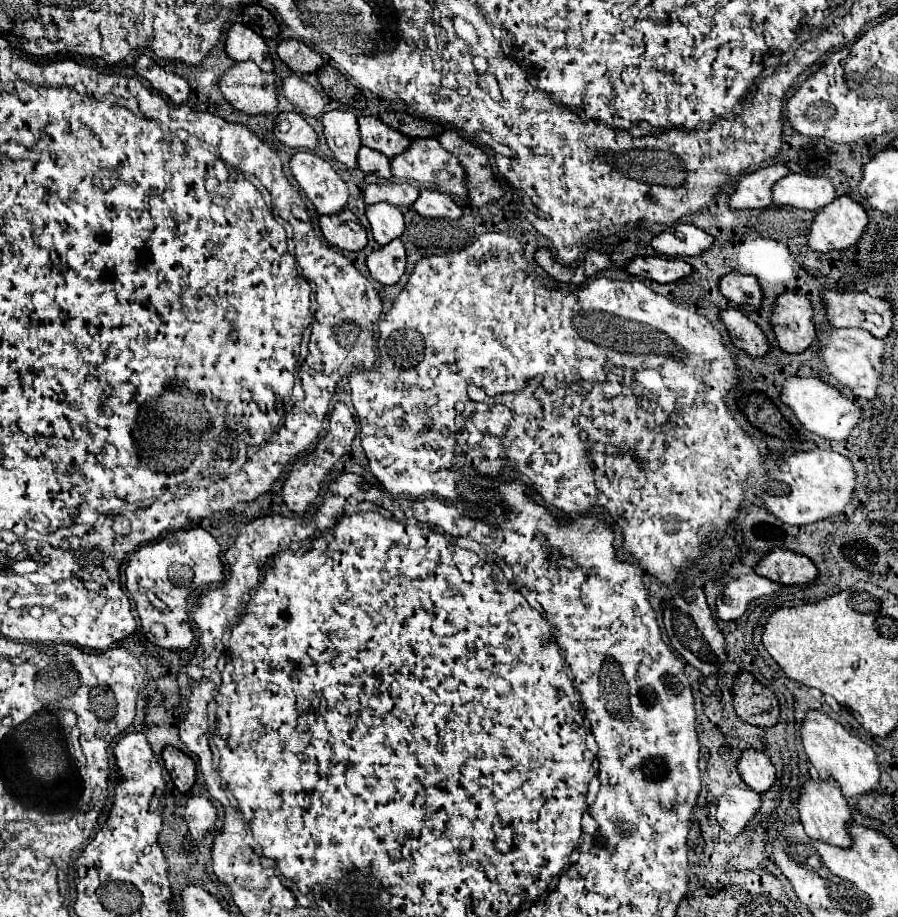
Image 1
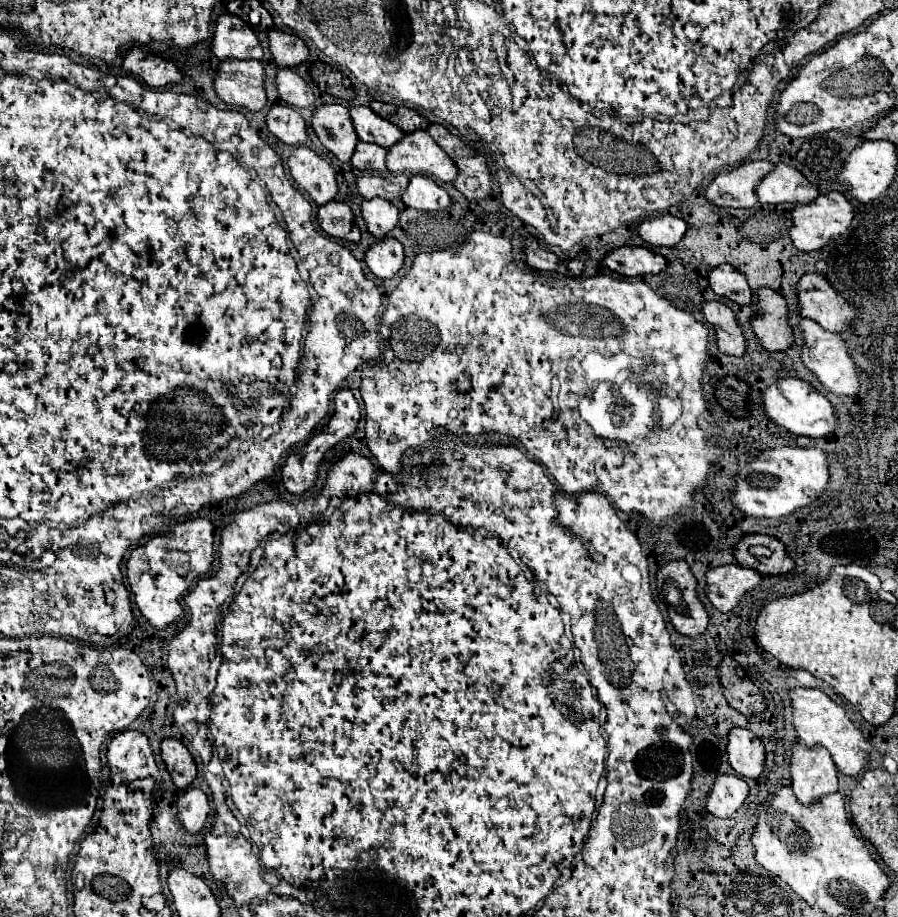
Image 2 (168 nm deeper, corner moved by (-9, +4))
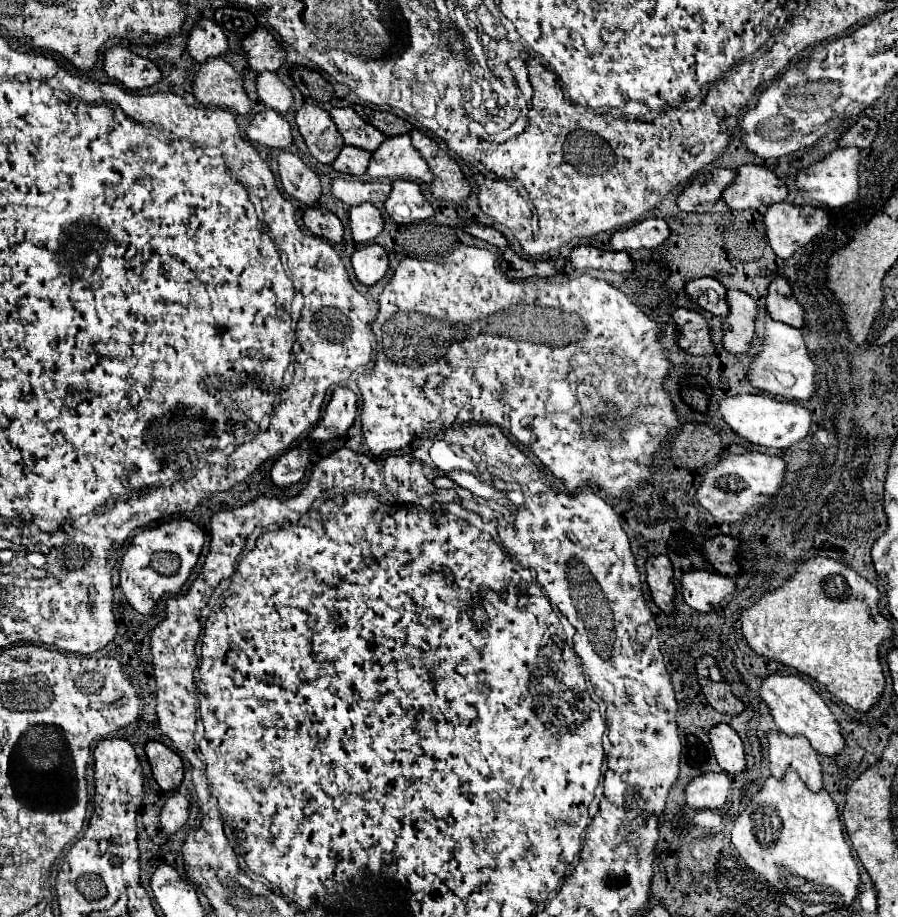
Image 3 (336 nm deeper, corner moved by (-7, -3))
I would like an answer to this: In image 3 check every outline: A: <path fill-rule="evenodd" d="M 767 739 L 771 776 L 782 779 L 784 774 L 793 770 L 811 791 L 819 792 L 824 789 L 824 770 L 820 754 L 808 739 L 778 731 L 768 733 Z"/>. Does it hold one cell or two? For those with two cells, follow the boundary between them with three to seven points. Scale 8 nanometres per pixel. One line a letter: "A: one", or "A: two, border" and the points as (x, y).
A: one

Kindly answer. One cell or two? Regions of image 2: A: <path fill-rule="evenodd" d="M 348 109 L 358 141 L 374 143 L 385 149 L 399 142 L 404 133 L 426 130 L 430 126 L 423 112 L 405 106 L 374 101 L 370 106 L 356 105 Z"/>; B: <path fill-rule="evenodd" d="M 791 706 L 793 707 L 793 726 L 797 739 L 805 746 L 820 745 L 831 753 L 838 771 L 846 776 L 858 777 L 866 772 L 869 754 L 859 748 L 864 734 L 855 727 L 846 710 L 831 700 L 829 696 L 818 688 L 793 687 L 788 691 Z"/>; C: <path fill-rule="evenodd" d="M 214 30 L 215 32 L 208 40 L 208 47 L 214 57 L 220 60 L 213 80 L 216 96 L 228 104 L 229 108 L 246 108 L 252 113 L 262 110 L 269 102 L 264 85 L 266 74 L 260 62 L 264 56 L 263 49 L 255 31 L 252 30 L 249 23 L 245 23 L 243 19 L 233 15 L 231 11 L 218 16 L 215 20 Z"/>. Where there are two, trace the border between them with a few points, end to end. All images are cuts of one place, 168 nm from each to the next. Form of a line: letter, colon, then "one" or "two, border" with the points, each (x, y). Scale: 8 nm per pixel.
A: two, border (370, 106), (375, 113), (388, 119), (403, 133)
B: one
C: two, border (220, 61), (232, 56), (238, 59), (254, 58), (259, 61)

